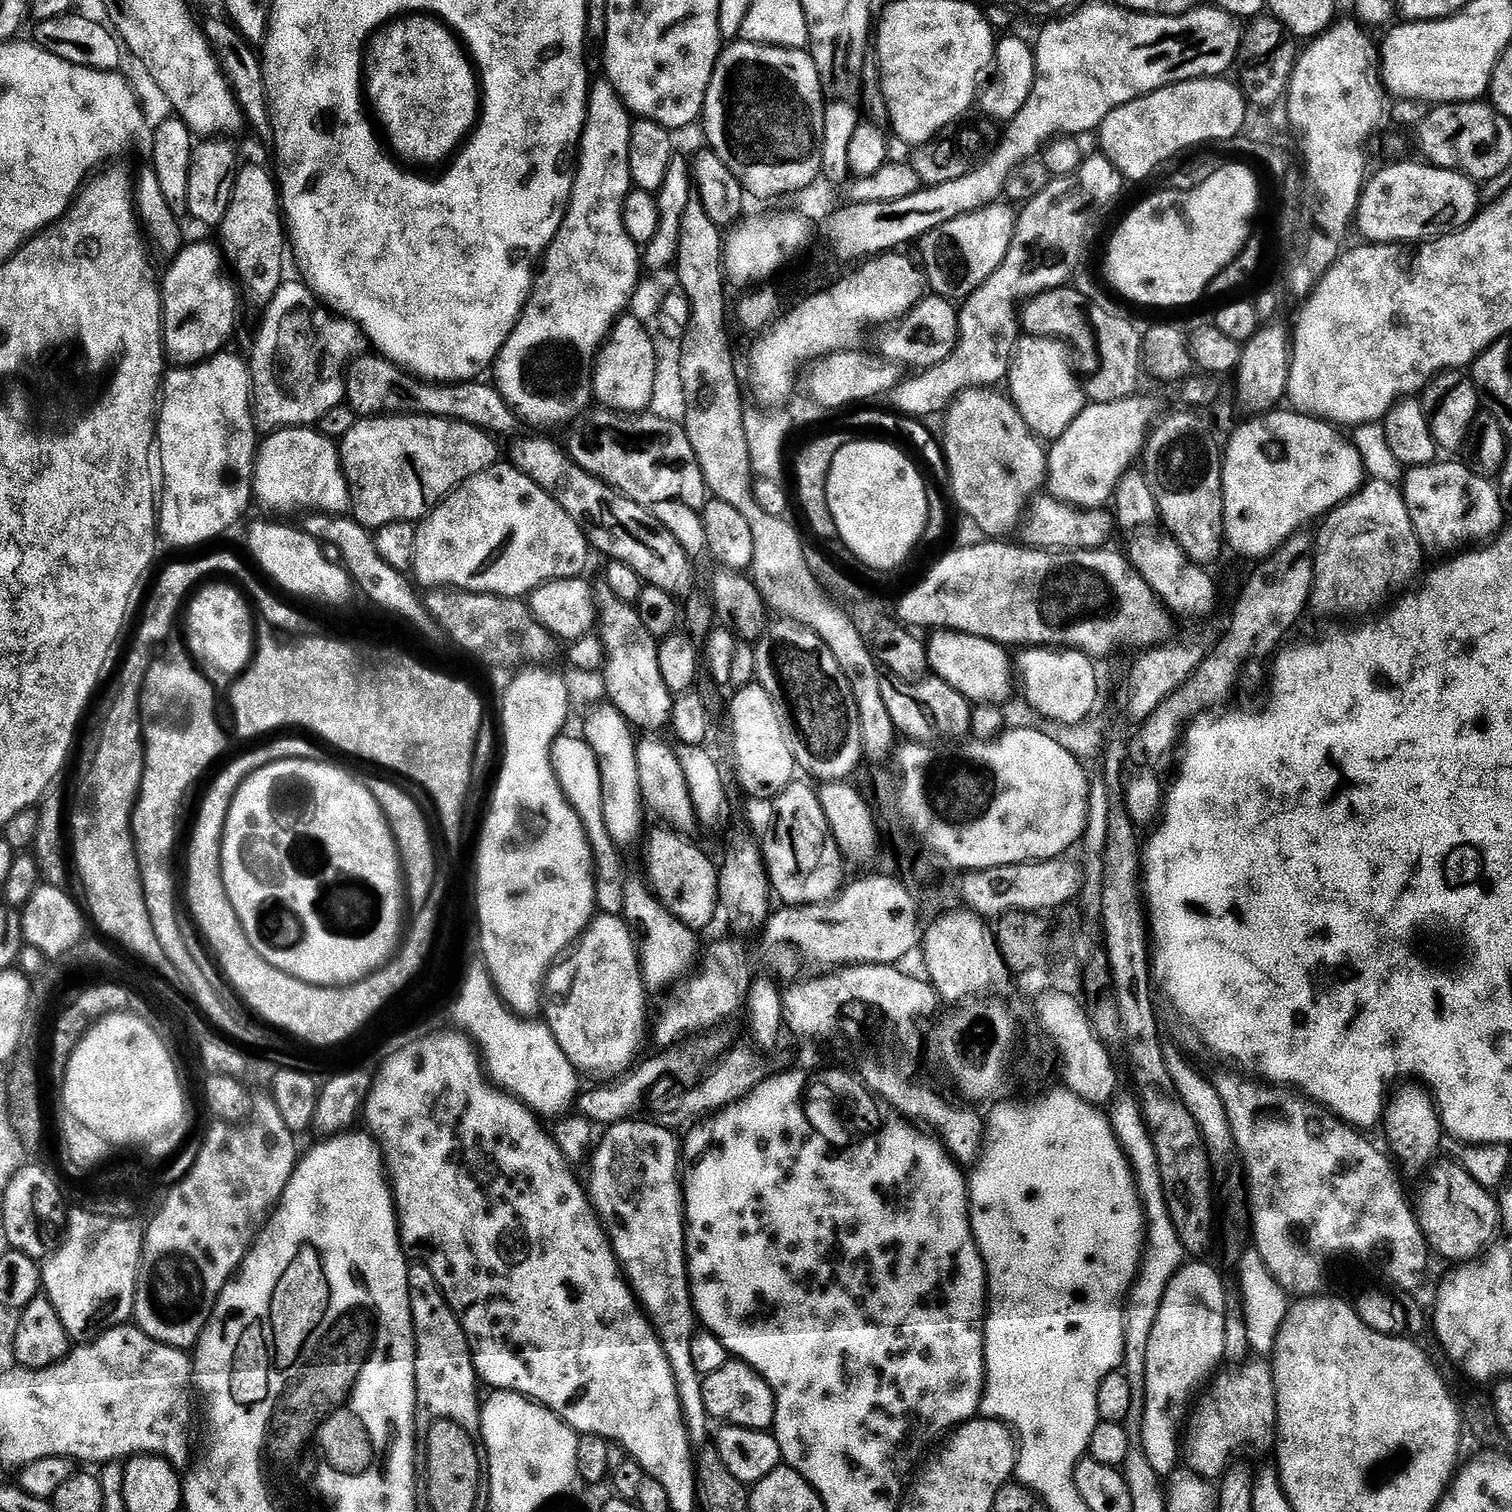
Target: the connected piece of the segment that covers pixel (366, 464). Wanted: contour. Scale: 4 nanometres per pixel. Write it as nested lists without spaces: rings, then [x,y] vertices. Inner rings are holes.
[[[400,414],[397,416],[359,419],[354,423],[356,424],[345,434],[342,442],[340,441],[338,446],[338,451],[340,453],[340,465],[350,491],[350,504],[362,504],[362,502],[358,500],[358,496],[360,496],[358,480],[420,480],[420,482],[422,482],[422,480],[459,480],[461,484],[464,484],[471,477],[476,477],[482,472],[486,472],[494,468],[500,460],[500,457],[498,457],[498,446],[494,442],[496,440],[487,431],[462,421],[434,418],[431,416]]]

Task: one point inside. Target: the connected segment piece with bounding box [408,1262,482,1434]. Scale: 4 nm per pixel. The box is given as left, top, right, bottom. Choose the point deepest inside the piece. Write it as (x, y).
(449, 1387)

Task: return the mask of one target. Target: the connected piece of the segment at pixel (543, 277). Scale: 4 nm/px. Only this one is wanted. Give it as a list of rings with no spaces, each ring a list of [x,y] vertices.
[[[600,78],[597,84],[595,81],[588,94],[584,130],[578,141],[580,165],[577,163],[574,168],[572,196],[568,199],[564,221],[542,257],[544,269],[541,272],[539,269],[528,302],[494,365],[494,387],[510,408],[516,404],[512,411],[524,408],[524,412],[528,412],[529,425],[568,424],[587,410],[588,403],[593,403],[593,371],[588,369],[588,356],[594,356],[592,344],[606,340],[620,319],[621,311],[629,307],[641,279],[641,249],[633,241],[628,244],[631,238],[624,225],[624,200],[634,188],[630,170],[633,123],[633,117],[610,81],[606,78]]]

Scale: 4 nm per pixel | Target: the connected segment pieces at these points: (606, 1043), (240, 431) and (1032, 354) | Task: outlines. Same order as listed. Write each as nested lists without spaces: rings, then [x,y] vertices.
[[[600,914],[584,931],[575,949],[576,980],[580,980],[576,988],[588,996],[588,984],[596,984],[592,992],[600,992],[600,1000],[568,1000],[568,1004],[560,1004],[560,1000],[551,995],[546,1000],[546,1024],[563,1054],[578,1073],[585,1077],[601,1076],[604,1082],[611,1081],[611,1076],[616,1078],[627,1073],[637,1063],[636,1055],[644,1044],[648,992],[640,973],[638,940],[632,937],[631,931],[633,929],[619,915]]]
[[[217,354],[211,360],[205,360],[195,366],[180,366],[169,371],[162,384],[162,399],[158,404],[158,419],[156,421],[156,439],[158,445],[158,468],[164,471],[164,484],[162,480],[162,503],[158,508],[158,536],[168,548],[200,548],[219,536],[224,536],[244,516],[248,503],[254,500],[254,483],[256,454],[258,449],[258,431],[252,415],[252,384],[249,365],[236,356]]]
[[[1026,334],[1021,337],[1014,353],[1014,359],[1006,379],[1010,384],[1009,397],[1037,437],[1053,442],[1060,439],[1069,426],[1078,418],[1088,405],[1088,398],[1076,373],[1075,361],[1071,349],[1060,341],[1060,338],[1044,334]]]

